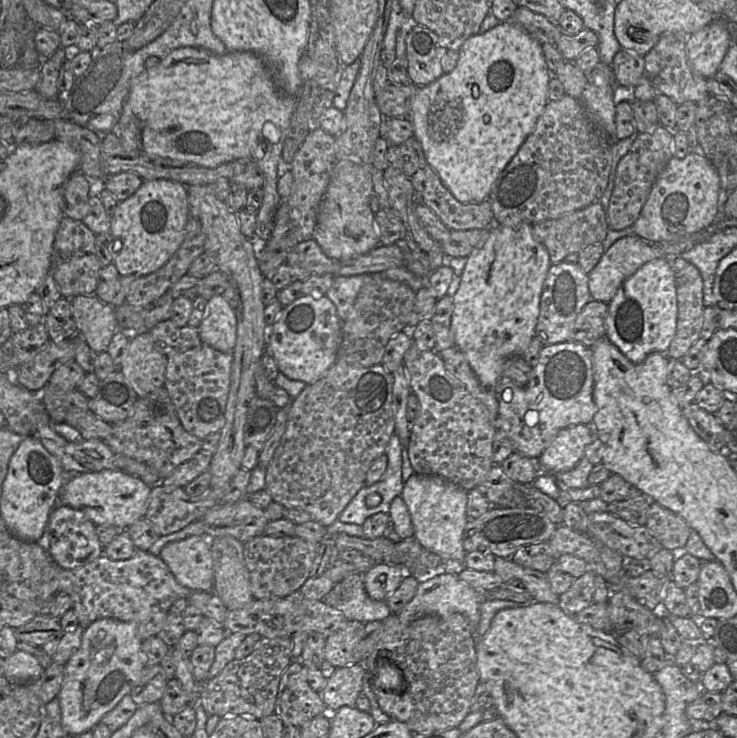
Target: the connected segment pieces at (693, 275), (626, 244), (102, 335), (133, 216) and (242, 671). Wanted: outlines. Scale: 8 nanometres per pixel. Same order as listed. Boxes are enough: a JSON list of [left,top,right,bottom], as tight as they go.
[[665,257,704,359],[588,235,666,305],[70,294,118,353],[110,180,190,276],[196,637,292,720]]

